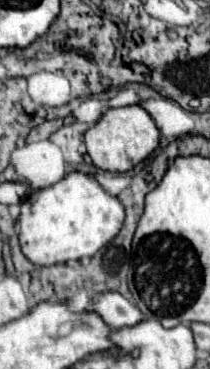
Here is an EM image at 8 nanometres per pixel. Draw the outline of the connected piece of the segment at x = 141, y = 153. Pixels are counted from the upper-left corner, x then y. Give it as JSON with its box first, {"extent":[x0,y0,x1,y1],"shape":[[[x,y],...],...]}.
{"extent":[84,105,160,173],"shape":[[[130,105],[130,107],[108,109],[100,117],[100,121],[84,133],[84,143],[88,149],[88,157],[98,169],[112,173],[126,173],[140,161],[144,161],[158,147],[160,131],[154,125],[152,117],[140,105]]]}

